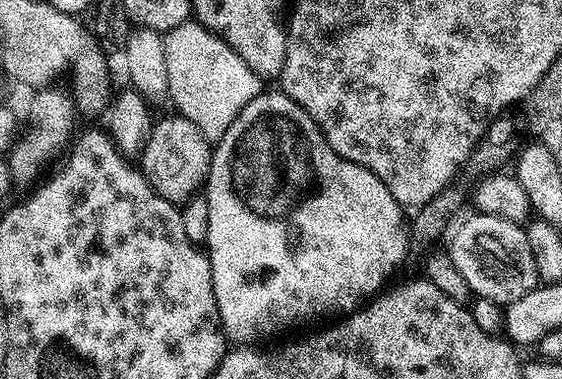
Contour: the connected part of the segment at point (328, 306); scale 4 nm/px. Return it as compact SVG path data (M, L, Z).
M261 91L253 101L246 103L238 119L230 123L226 135L222 135L222 139L215 142L206 182L206 196L210 207L210 231L206 252L212 264L214 299L218 303L218 315L225 338L240 347L260 343L256 341L262 340L263 337L272 337L275 333L284 333L287 329L294 328L299 321L316 321L319 317L336 319L341 315L351 314L361 308L365 299L379 294L389 284L388 276L400 264L405 264L408 255L410 225L406 219L404 222L405 210L394 199L394 195L390 195L388 188L366 167L347 161L345 157L333 151L314 119L310 119L310 115L306 115L306 111L298 107L294 99L287 97L283 91L275 92Z

